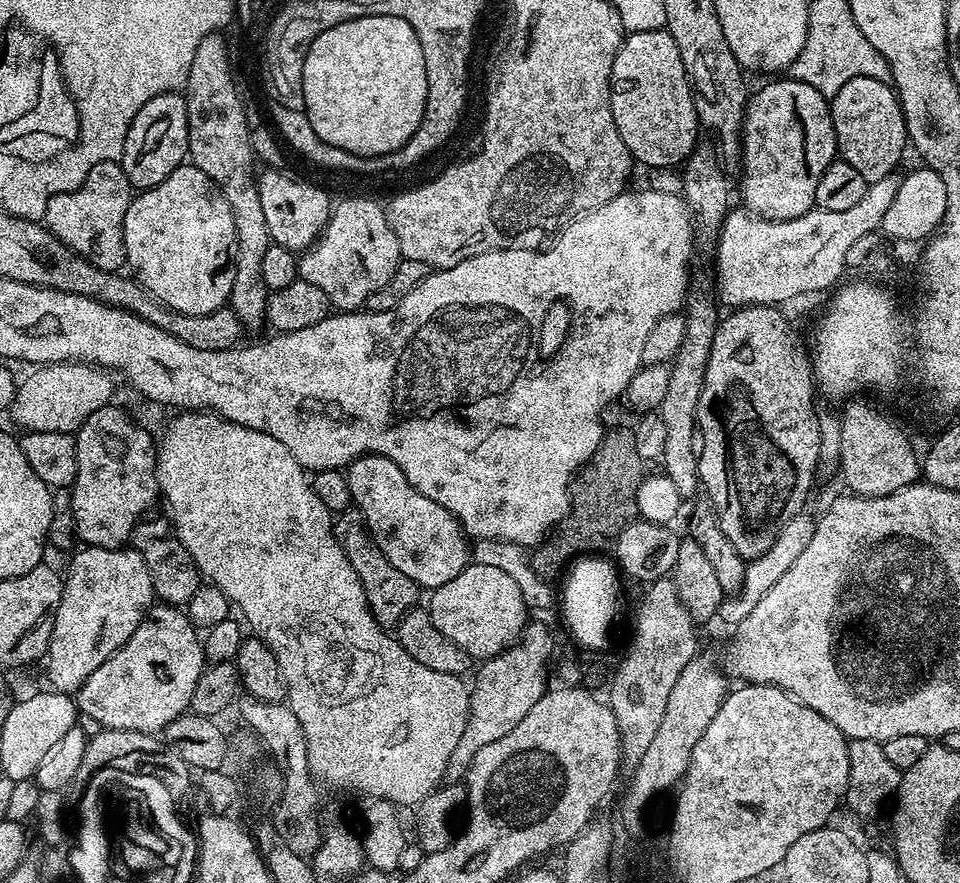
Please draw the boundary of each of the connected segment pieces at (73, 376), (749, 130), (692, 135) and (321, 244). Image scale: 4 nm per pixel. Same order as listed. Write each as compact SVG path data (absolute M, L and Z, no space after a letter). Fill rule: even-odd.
M65 362L63 364L46 364L36 366L25 380L19 381L16 396L12 399L10 417L24 432L37 432L38 430L54 430L55 432L79 432L80 428L99 408L105 407L112 396L112 380L105 369L83 362Z
M772 78L769 84L751 93L744 115L742 133L742 165L744 177L740 180L743 207L763 220L789 220L806 214L815 205L818 181L826 174L826 166L837 159L836 135L832 125L829 101L814 87L793 78Z
M659 28L625 35L610 74L610 110L614 114L614 126L618 126L618 134L622 134L622 142L626 142L637 165L645 164L644 168L648 170L656 167L675 168L683 165L696 149L696 131L701 131L702 125L696 116L692 93L692 85L682 66L682 54L678 54L678 46L668 31Z
M352 196L333 207L328 225L312 247L299 257L299 279L318 286L333 309L355 312L367 305L374 290L390 282L401 259L398 238L394 238L394 230L390 230L385 205L364 196Z

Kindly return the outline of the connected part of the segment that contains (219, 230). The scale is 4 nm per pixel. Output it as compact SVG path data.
M191 162L179 164L169 176L162 178L162 182L158 182L158 186L145 188L139 194L133 195L132 205L126 210L124 219L124 249L126 250L127 267L133 268L131 271L138 283L166 306L170 306L174 310L182 310L182 314L210 314L214 310L225 307L232 299L234 262L236 261L234 214L230 214L230 206L226 202L226 198L222 198L222 194L214 186L214 182L210 182L210 178L206 178L206 174L202 174L202 170L198 170Z

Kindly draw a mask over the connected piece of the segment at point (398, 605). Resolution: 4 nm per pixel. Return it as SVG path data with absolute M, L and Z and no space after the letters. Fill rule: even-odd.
M355 506L347 508L333 519L332 533L338 546L342 546L350 566L354 566L354 574L358 574L362 582L362 590L366 594L366 602L368 609L372 611L372 617L385 630L395 629L407 612L417 607L419 600L416 599L422 595L421 589L410 578L406 578L402 570L390 566L386 554L382 554L382 550L374 542L368 527L364 524L362 514Z

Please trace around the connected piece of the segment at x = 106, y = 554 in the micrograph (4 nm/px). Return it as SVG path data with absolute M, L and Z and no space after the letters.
M91 546L81 547L81 552L72 560L72 573L64 580L64 589L60 605L54 618L54 630L50 634L48 643L48 680L57 692L75 694L106 662L106 658L113 656L121 646L138 630L138 626L144 621L144 613L154 604L154 593L152 588L150 570L144 561L143 554L137 552L131 546L119 548L93 548Z

